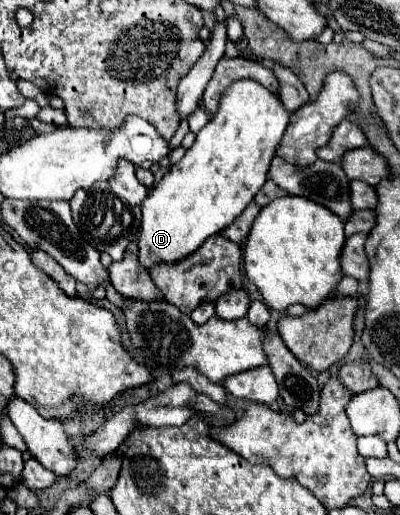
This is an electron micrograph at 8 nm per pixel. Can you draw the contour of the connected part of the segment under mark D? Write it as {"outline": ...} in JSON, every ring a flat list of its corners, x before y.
{"outline":[[239,80,223,94,217,116,201,128,193,146,185,152,179,160,179,172,175,166,149,190,143,200,143,218,141,218,141,234,139,234,139,264,143,270,151,270,157,264,175,264,185,256,193,254,201,244,231,226,231,222,249,206,255,194,261,190,263,182,267,180,271,158,281,142,281,136,287,128,289,112,283,108,281,100,271,94,265,86,257,84,255,80]]}

